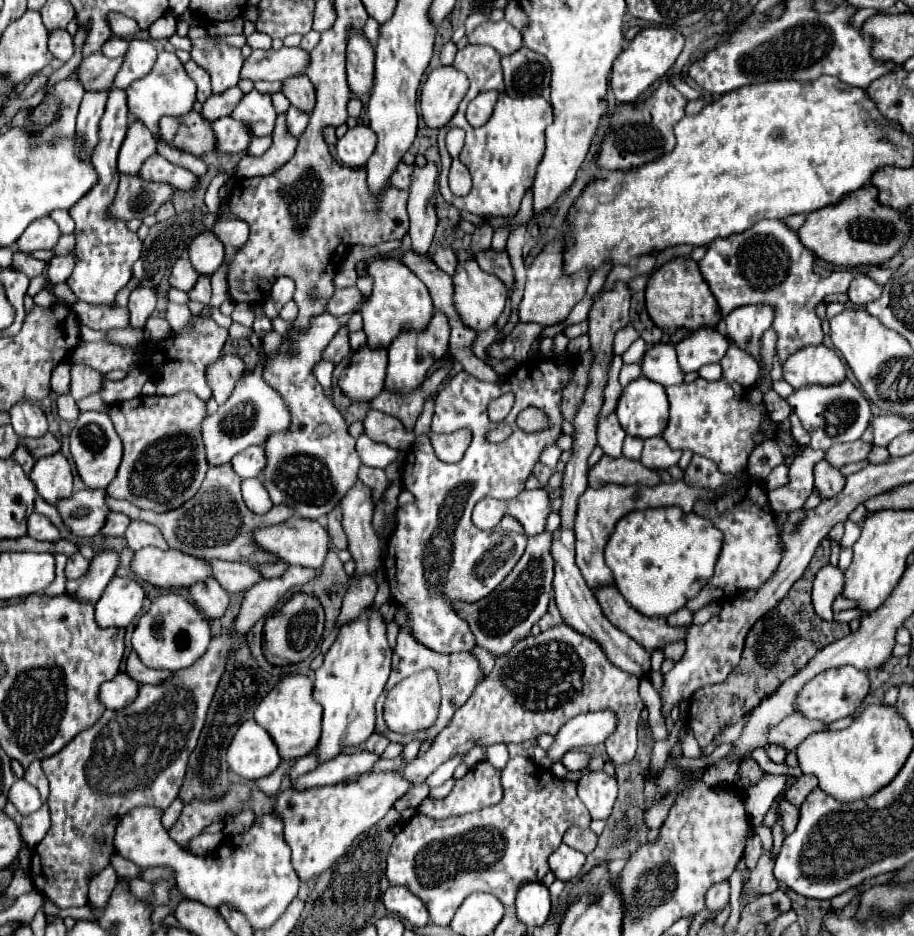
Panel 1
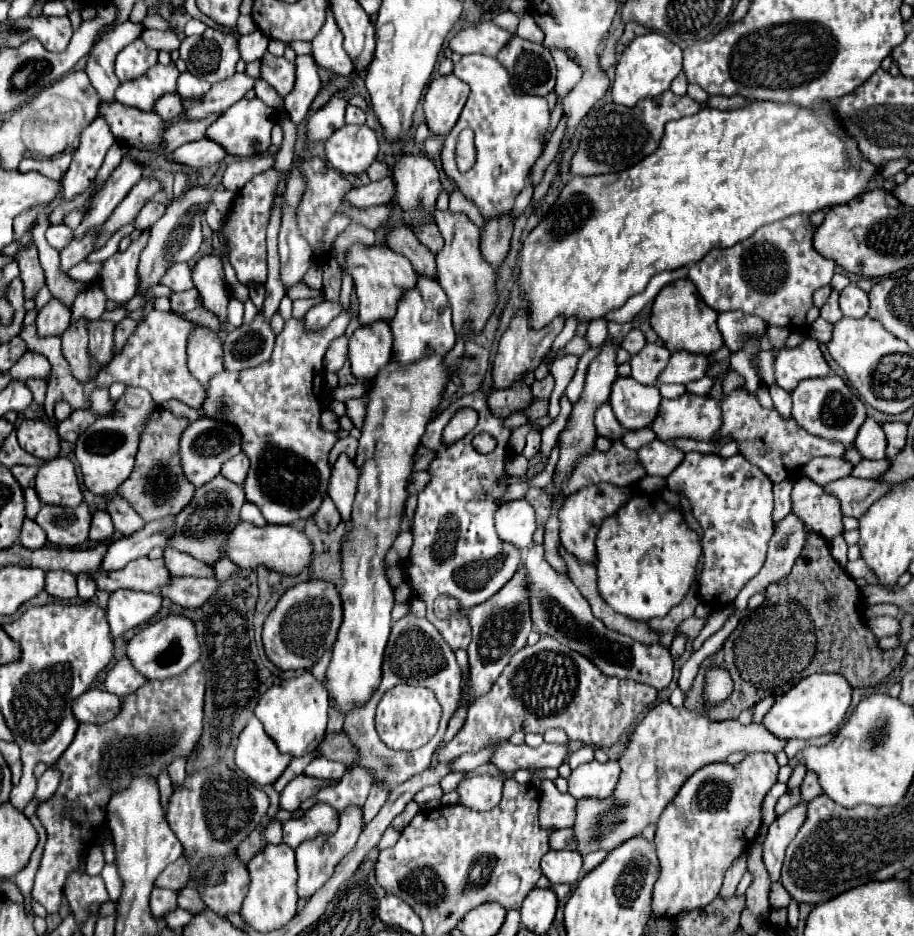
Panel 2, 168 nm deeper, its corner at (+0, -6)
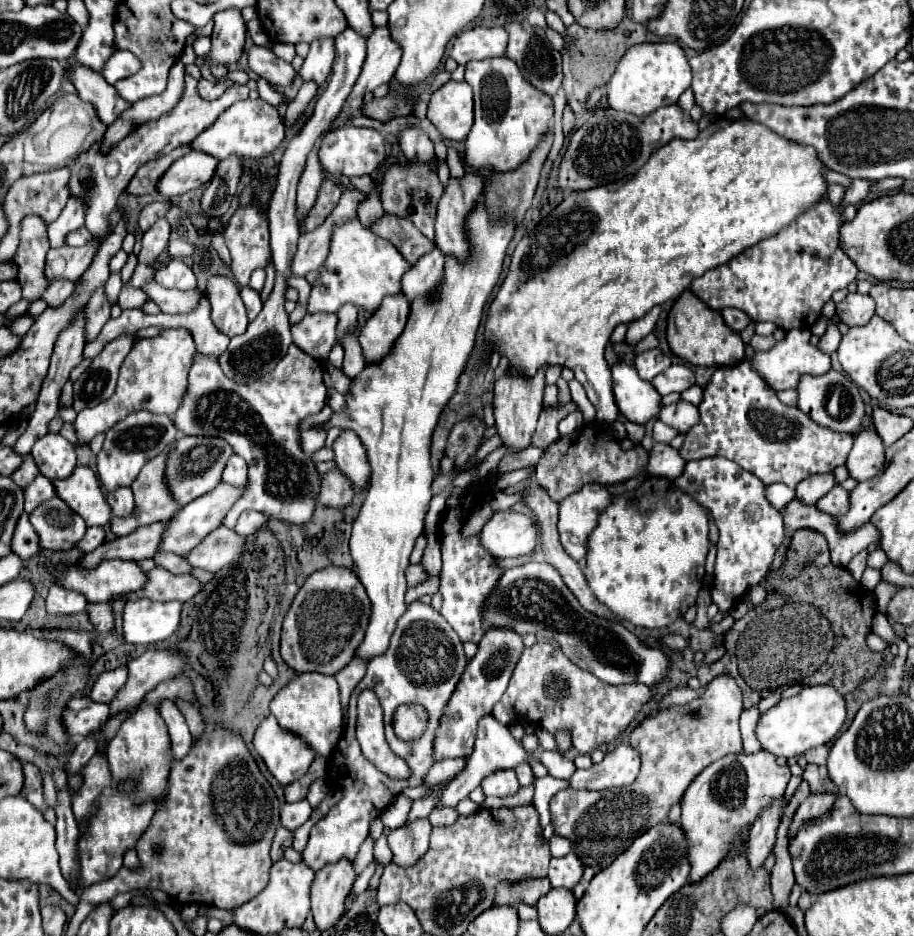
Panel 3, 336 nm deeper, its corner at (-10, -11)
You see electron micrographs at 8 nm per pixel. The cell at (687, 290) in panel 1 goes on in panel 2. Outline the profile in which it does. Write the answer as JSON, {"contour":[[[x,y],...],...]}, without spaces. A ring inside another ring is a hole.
{"contour":[[[678,279],[670,285],[666,285],[654,299],[652,305],[652,317],[650,325],[656,331],[656,335],[664,341],[664,345],[674,351],[690,351],[690,353],[714,353],[724,345],[722,335],[716,327],[718,313],[708,309],[704,301],[700,301],[700,295],[696,293],[696,287],[688,279]]]}

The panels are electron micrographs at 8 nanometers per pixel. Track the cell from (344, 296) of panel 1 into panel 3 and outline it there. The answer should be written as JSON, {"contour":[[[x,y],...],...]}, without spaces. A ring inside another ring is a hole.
{"contour":[[[306,314],[298,324],[292,324],[292,342],[316,360],[326,360],[336,340],[336,314]]]}

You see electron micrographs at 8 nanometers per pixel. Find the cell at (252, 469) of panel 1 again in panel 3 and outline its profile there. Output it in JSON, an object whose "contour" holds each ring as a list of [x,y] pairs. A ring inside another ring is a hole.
{"contour":[[[232,454],[230,460],[226,462],[222,480],[224,480],[224,482],[230,482],[232,486],[242,486],[242,484],[246,482],[246,474],[248,474],[248,470],[246,470],[246,462],[244,462],[240,456]]]}

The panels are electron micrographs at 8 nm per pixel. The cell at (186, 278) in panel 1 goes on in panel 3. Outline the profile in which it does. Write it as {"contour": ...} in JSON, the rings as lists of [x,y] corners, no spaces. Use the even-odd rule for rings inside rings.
{"contour":[[[168,260],[164,266],[156,268],[154,280],[164,288],[176,288],[176,290],[196,288],[196,276],[192,268],[186,266],[182,260]]]}

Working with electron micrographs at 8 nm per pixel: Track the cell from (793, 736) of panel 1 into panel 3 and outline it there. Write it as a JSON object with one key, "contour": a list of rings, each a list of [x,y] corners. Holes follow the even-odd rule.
{"contour":[[[718,676],[714,678],[704,696],[692,700],[686,706],[672,706],[668,710],[660,710],[658,714],[650,716],[642,722],[632,734],[630,744],[642,754],[642,770],[638,778],[624,788],[610,788],[600,792],[588,790],[572,790],[564,788],[550,800],[550,818],[554,834],[564,836],[572,842],[572,852],[580,858],[584,866],[592,866],[596,872],[610,866],[640,834],[648,828],[664,822],[668,818],[668,810],[672,804],[682,800],[682,794],[690,786],[690,782],[714,760],[734,754],[742,750],[740,740],[739,718],[743,708],[743,696],[732,676]]]}

